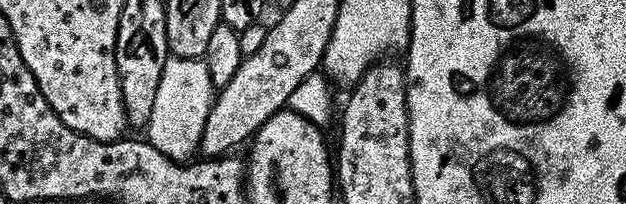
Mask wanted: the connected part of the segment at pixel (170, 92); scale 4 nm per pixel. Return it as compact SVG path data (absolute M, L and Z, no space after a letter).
M170 57L162 69L162 79L158 81L158 89L154 93L154 109L150 109L150 121L146 128L146 138L166 158L173 161L188 161L192 154L200 151L200 140L204 138L206 117L212 108L214 88L210 81L210 73L203 59L177 59Z

